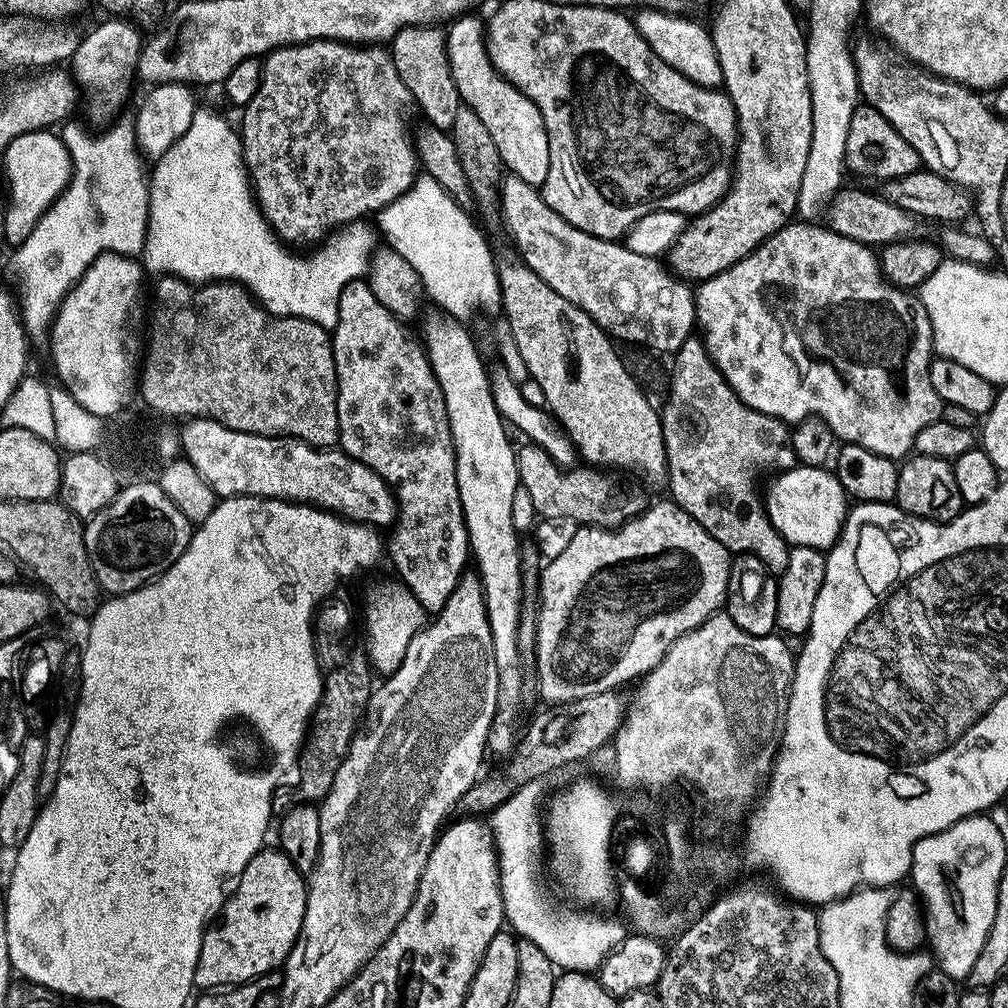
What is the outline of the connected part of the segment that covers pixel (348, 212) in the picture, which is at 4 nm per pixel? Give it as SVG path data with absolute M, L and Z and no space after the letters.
M315 40L309 44L295 44L289 48L277 48L276 51L272 52L268 57L266 57L262 64L258 92L256 95L254 95L253 101L250 102L242 112L242 114L244 114L244 132L242 128L242 151L244 153L244 166L248 170L250 183L254 189L254 195L256 197L256 203L259 204L260 211L264 213L264 218L268 221L268 225L272 227L272 231L276 233L277 237L279 237L279 239L283 241L285 245L293 246L292 244L297 244L297 246L300 248L306 247L307 244L316 244L315 246L323 245L324 241L327 240L329 236L333 235L333 233L335 233L337 230L347 229L349 226L357 222L364 222L369 218L375 217L377 214L383 212L385 208L389 208L398 198L405 196L405 194L407 194L407 192L416 185L416 181L418 179L418 157L416 154L414 136L411 131L408 133L408 120L405 116L408 112L408 108L411 109L412 107L413 103L410 90L406 90L406 86L402 82L402 78L398 78L398 70L394 70L392 54L387 47L368 46L363 48L350 44L341 44L338 40Z

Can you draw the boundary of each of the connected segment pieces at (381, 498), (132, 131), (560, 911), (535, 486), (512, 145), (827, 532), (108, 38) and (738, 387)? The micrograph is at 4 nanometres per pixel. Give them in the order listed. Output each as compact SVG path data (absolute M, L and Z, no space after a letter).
M192 418L185 424L188 425L178 432L183 455L194 466L194 470L198 470L202 479L216 491L217 497L233 500L236 496L257 496L263 500L307 504L309 508L319 508L322 512L331 512L351 523L371 526L376 530L391 529L400 514L395 491L381 476L374 474L374 470L350 458L343 450L315 448L301 440L246 434L218 420Z
M131 119L124 120L121 124L119 122L113 123L109 132L104 132L101 136L91 136L82 125L77 122L68 122L63 125L62 139L66 150L72 159L72 180L68 183L68 189L62 193L56 205L46 213L38 222L38 226L34 230L34 234L30 234L30 238L24 244L24 247L15 249L14 255L16 257L12 260L12 268L16 271L16 280L20 283L20 296L18 295L18 311L22 317L22 323L25 332L33 341L40 340L49 335L52 330L52 324L56 320L56 315L60 312L60 307L63 306L65 298L70 295L72 289L76 287L85 274L90 270L90 266L94 266L94 262L98 262L98 258L106 255L126 256L129 258L136 258L143 253L144 243L148 237L148 219L150 218L150 194L152 193L150 187L150 172L146 165L145 157L140 154L140 147L136 145L136 125Z
M531 787L520 789L514 797L492 811L488 818L488 827L498 853L504 919L507 927L517 937L534 942L534 946L538 946L538 950L542 950L542 954L546 954L546 958L550 958L552 965L561 973L599 973L605 962L623 946L630 935L629 929L623 919L621 919L622 921L607 920L604 916L595 916L592 913L595 911L581 910L576 906L559 908L544 896L544 886L540 883L540 872L546 868L546 826L541 819L538 820L536 800L532 791L534 790Z
M525 443L518 452L520 461L520 486L530 492L537 517L572 519L577 526L591 526L615 530L623 528L629 520L635 520L645 511L646 503L640 496L627 496L615 492L600 475L592 470L568 470L559 468L537 444Z
M476 14L459 17L447 29L446 35L450 70L454 70L454 82L458 85L458 94L464 100L464 106L474 110L486 129L490 130L500 151L503 167L511 175L522 178L522 182L543 189L550 174L550 138L546 134L546 122L542 122L538 106L534 106L534 102L530 102L530 98L518 91L492 64L485 21L480 21Z
M797 466L785 472L768 488L766 507L772 525L784 535L792 548L831 550L840 541L844 523L848 521L850 497L840 485L835 471L827 467Z
M108 18L105 21L105 24L98 25L92 33L81 39L70 61L70 70L77 87L87 99L92 98L88 104L88 114L100 124L113 121L127 102L130 86L136 80L144 45L141 29L131 20Z
M793 222L778 234L771 236L758 251L735 264L730 270L718 274L713 280L703 281L695 289L696 322L699 331L704 331L702 333L704 345L708 347L708 352L718 366L718 370L724 375L726 382L730 382L738 398L746 402L746 406L767 416L778 418L789 426L795 426L813 418L825 420L830 430L834 430L837 441L844 444L857 444L882 458L903 461L913 455L918 434L926 426L941 420L946 407L930 382L934 345L928 311L911 291L904 291L888 283L881 268L881 257L871 247L839 236L828 226L820 227L815 223Z

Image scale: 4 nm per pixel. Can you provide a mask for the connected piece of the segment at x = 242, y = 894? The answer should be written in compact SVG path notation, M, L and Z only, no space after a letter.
M265 848L238 878L240 888L227 899L219 922L204 936L202 954L194 965L199 991L217 991L248 984L287 963L304 925L308 909L306 878L279 849Z

